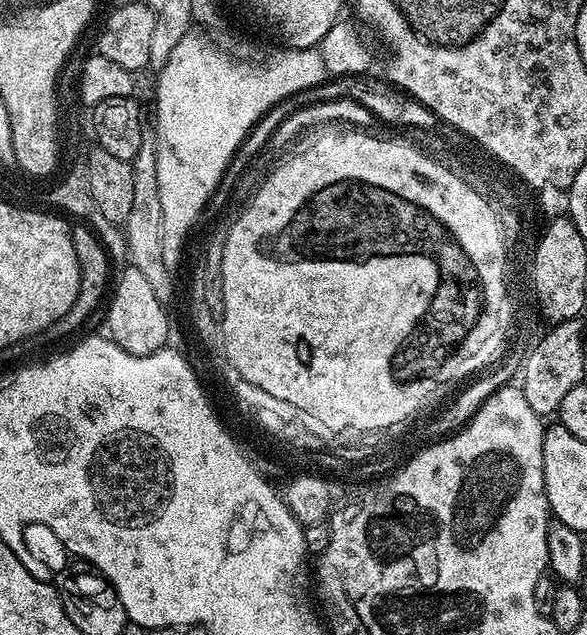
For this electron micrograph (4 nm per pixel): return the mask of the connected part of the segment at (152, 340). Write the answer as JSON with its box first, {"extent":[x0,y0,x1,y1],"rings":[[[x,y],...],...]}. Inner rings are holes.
{"extent":[108,269,171,355],"rings":[[[128,269],[121,275],[121,280],[116,280],[111,291],[109,303],[109,331],[108,338],[118,343],[122,349],[132,355],[150,355],[160,351],[171,339],[169,331],[170,312],[166,306],[160,303],[160,299],[151,289],[147,277],[136,269]],[[117,287],[117,288],[116,288]],[[113,295],[113,300],[112,299]]]}

